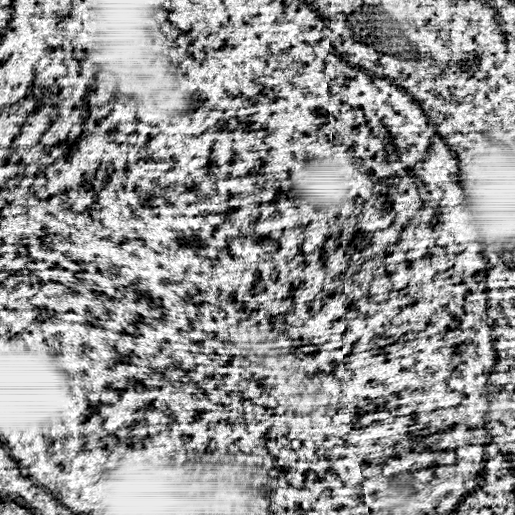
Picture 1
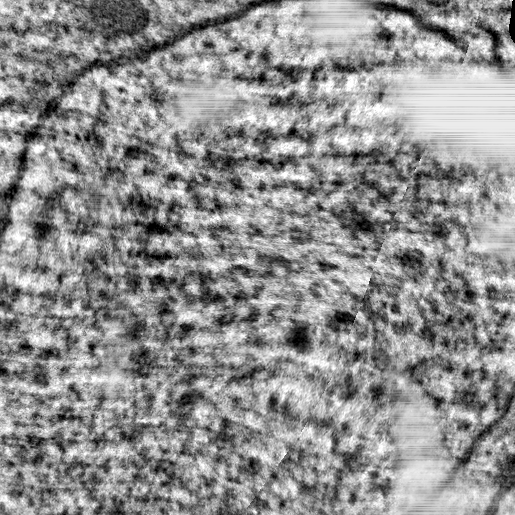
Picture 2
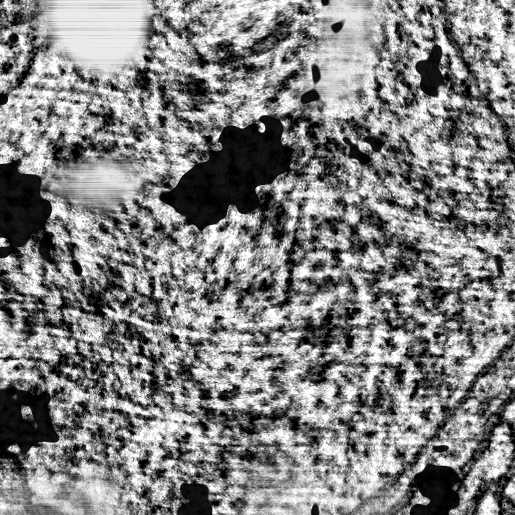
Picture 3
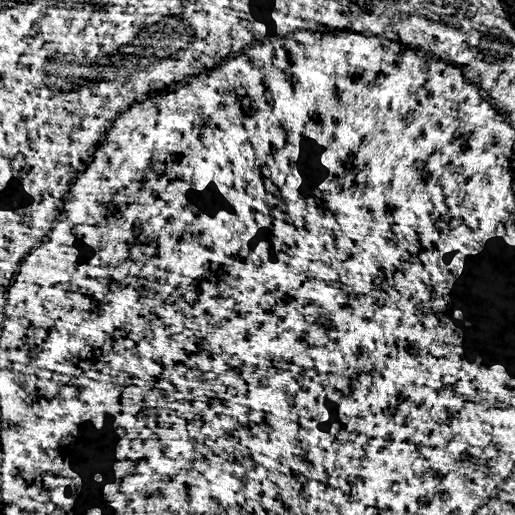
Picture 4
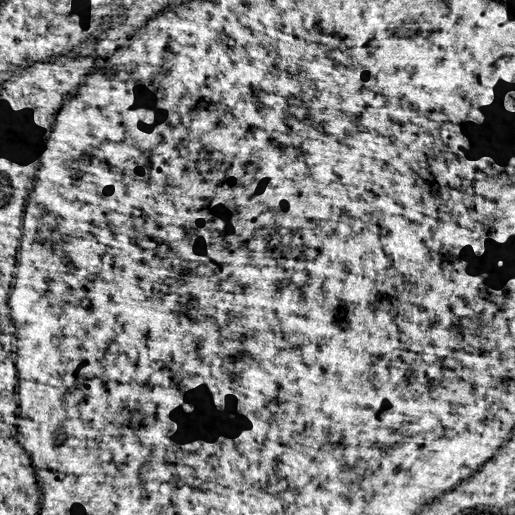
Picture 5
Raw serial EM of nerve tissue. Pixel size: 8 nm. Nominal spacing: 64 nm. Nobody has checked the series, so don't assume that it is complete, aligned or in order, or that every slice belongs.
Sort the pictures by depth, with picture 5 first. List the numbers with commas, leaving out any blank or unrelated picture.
5, 2, 1, 4, 3

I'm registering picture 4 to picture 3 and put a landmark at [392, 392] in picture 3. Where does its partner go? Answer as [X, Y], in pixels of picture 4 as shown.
[391, 514]

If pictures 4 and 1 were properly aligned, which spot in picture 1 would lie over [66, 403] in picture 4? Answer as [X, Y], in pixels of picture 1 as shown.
[417, 374]

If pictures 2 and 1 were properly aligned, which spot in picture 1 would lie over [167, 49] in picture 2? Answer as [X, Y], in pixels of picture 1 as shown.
[320, 20]

